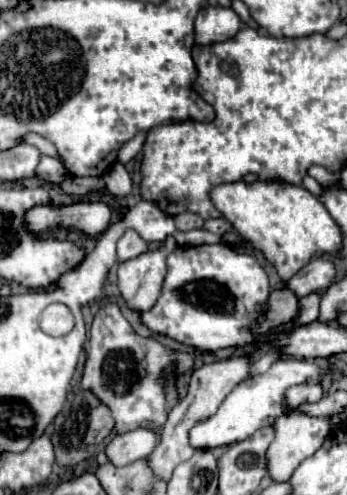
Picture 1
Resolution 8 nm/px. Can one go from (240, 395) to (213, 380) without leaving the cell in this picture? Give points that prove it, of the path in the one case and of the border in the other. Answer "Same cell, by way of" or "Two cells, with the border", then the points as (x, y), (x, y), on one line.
Two cells, with the border (196, 448), (190, 445), (190, 431), (198, 423), (215, 415), (226, 395), (249, 376)

